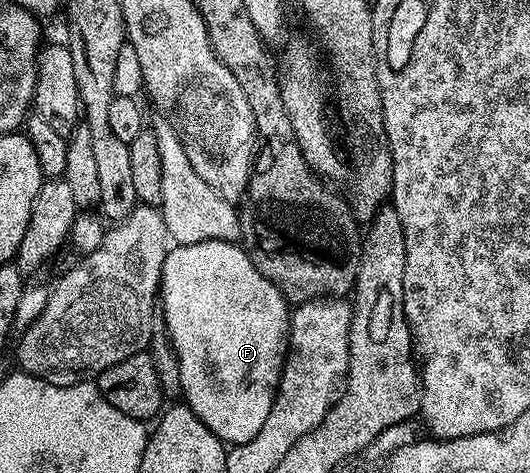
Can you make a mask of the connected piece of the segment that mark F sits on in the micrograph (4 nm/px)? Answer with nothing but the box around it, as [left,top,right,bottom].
[159,240,291,445]

